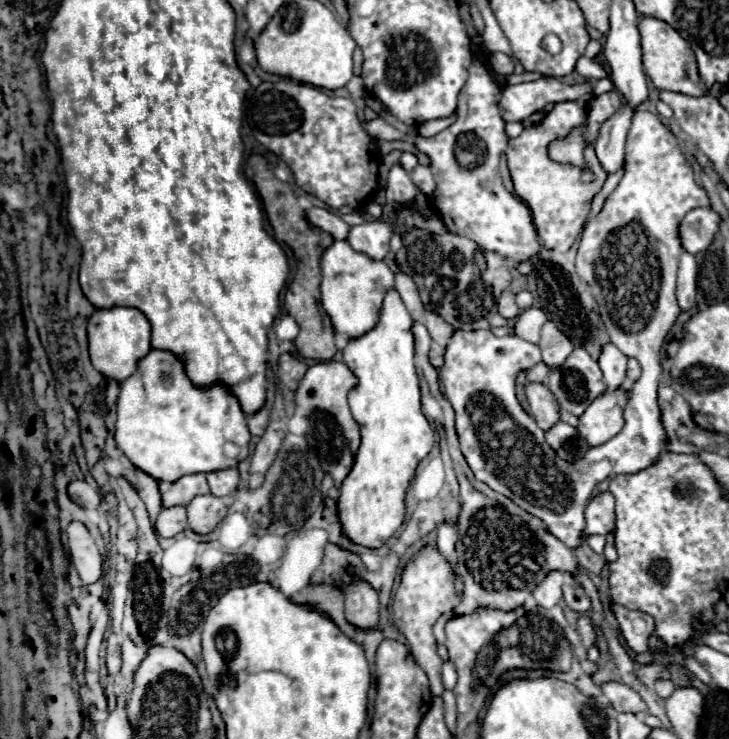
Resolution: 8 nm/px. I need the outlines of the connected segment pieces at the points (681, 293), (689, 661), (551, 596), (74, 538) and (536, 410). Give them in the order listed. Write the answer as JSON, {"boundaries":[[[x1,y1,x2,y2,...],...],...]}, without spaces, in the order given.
{"boundaries":[[[682,251,680,269,678,269,678,303,680,303,680,309,690,309,696,301,696,273,698,273,696,259,688,251]],[[684,655,684,659,682,659,682,663,684,663,684,667,688,669,688,671,692,671,702,683,712,683,712,679,708,677,708,673,704,671,704,667,694,659,694,657,690,657,690,655]],[[550,571,536,587,534,597,538,599,540,605,552,607,562,599,562,585,564,585,564,571]],[[72,521,66,529,68,543,70,543,70,559,76,567,84,585,96,583,102,577,102,555,88,533,86,525,80,521]],[[528,383,526,385,526,397,530,403,530,415,536,419,538,427,542,431,548,431,554,423,560,421,558,415,558,403,552,397,550,389,542,383]]]}

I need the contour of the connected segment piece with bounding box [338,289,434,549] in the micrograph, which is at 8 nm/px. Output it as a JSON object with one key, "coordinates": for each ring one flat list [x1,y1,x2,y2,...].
{"coordinates":[[390,289,384,297,378,325,370,329,368,333,356,339,350,339,346,349,342,349,344,363,358,377,358,387,350,391,348,403,350,403,354,419,360,425,362,443,354,457,354,467,340,487,338,509,340,509,340,521,344,527,344,533,354,543,360,543,372,549,382,547,402,525,406,489,410,485,410,479,414,477,414,469,418,461,424,459,434,445,434,431,422,413,422,403,420,403,420,381,418,381,416,365,414,365,412,325,414,325,414,319,406,311,398,291]]}

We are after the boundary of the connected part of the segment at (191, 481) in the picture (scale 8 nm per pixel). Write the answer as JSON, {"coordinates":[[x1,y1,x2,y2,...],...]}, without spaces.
{"coordinates":[[196,473,196,475,184,475,172,483,162,481,160,493,162,493,162,505,172,507,172,505,188,505,196,495,206,495,210,493,210,489,206,475]]}

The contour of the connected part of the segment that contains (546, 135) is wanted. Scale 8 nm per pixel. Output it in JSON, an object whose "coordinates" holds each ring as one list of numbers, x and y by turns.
{"coordinates":[[564,101,556,103,554,109,536,125,526,127,520,137,508,141,508,169,514,181,514,191,522,201,530,207,534,227,538,231,538,237,542,239,546,249,558,249,558,251,568,251,576,237,580,235,586,217,592,209,592,199,594,195,600,193,608,173,600,167,600,161,596,159,594,147,586,145,586,163,588,167,596,173,596,181,592,183,582,183,580,181,580,169,570,165,570,163,556,163,548,155,548,145,554,139,568,137,574,129,584,127,586,123,586,111,578,107,574,101]]}

